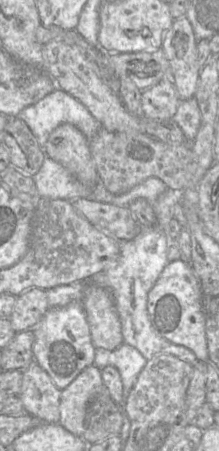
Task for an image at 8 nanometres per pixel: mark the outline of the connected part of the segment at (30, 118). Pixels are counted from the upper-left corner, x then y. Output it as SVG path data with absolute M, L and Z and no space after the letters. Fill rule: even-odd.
M60 88L24 108L18 118L27 124L44 152L50 133L63 123L76 126L88 141L102 127L81 102Z

